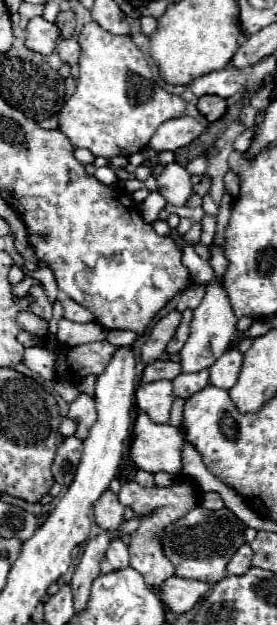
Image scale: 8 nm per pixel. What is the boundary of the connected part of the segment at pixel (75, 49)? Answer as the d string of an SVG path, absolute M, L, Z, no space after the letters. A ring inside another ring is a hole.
M70 38L70 40L58 40L58 48L56 48L56 50L58 50L62 62L66 62L68 66L78 64L80 46L78 46L78 40L76 40L76 38Z

